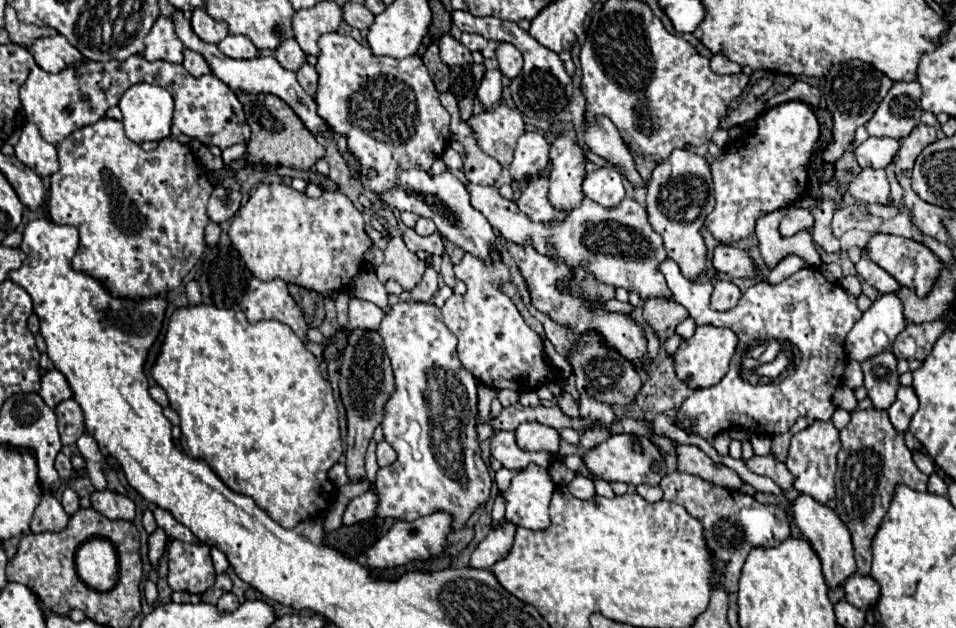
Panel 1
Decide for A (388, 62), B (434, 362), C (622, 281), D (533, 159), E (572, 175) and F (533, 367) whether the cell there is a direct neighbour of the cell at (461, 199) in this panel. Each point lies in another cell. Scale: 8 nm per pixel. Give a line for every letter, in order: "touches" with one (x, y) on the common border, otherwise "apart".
A: touches (397, 178)
B: apart
C: touches (478, 209)
D: apart
E: apart
F: touches (482, 259)

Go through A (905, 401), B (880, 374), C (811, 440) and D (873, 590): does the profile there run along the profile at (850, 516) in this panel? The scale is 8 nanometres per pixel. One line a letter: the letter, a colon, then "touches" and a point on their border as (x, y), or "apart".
A: touches (893, 425)
B: touches (879, 409)
C: touches (836, 465)
D: touches (862, 574)

